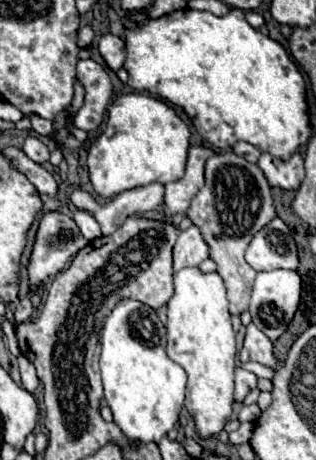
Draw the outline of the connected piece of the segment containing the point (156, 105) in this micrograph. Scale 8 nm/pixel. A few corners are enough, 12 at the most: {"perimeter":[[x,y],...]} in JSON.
{"perimeter":[[131,92],[87,168],[101,198],[183,176],[189,128]]}

